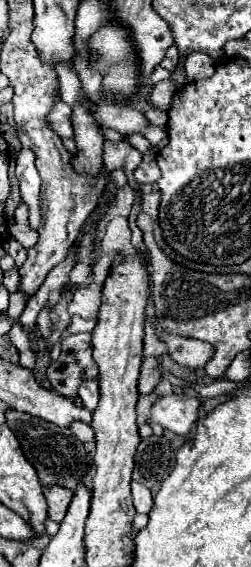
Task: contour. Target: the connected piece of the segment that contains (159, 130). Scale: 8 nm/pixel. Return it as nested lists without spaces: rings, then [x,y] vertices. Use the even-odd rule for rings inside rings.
[[[96,105],[94,111],[96,119],[108,127],[108,129],[116,129],[122,135],[142,135],[150,141],[152,147],[158,147],[158,143],[166,137],[166,127],[156,127],[150,125],[146,115],[138,109],[130,109],[130,107],[112,107],[112,105]]]

